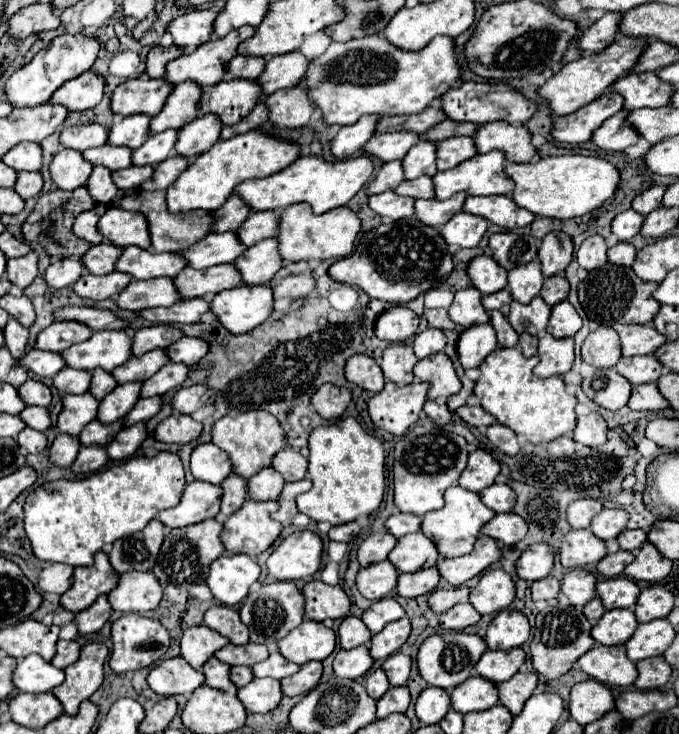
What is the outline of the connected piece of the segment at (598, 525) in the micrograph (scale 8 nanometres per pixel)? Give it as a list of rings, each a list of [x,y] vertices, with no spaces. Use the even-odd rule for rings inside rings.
[[[603,508],[593,520],[591,520],[591,532],[601,538],[601,540],[609,540],[609,538],[617,538],[619,532],[625,530],[629,520],[629,514],[621,508]]]

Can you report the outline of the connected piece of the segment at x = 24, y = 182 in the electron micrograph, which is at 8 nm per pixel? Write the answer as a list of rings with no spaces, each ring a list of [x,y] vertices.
[[[19,172],[17,184],[15,184],[13,188],[15,188],[15,192],[17,192],[23,200],[29,200],[29,198],[41,194],[43,176],[41,176],[39,172]]]

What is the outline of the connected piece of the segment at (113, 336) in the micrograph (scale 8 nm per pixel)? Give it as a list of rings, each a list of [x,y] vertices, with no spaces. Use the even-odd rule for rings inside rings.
[[[99,330],[93,332],[89,340],[67,348],[63,352],[63,358],[71,368],[79,370],[103,368],[111,372],[131,358],[131,346],[133,340],[125,330]]]

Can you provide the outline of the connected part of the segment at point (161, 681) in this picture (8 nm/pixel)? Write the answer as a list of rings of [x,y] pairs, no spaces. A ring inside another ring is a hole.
[[[183,658],[163,660],[159,666],[151,668],[147,676],[149,688],[161,696],[175,696],[175,694],[189,696],[203,682],[205,682],[203,672],[189,666]]]

